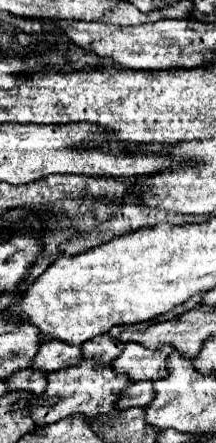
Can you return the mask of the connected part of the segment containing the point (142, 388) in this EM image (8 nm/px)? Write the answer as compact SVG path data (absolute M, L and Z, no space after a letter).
M151 380L135 382L127 388L125 394L121 394L115 408L125 410L125 408L133 408L133 406L147 406L147 402L151 402L151 398L153 398L153 382Z

